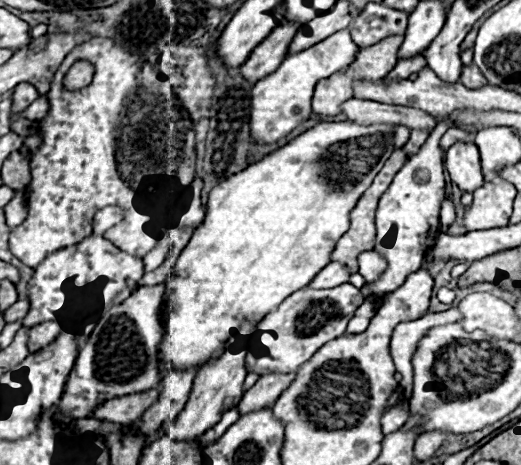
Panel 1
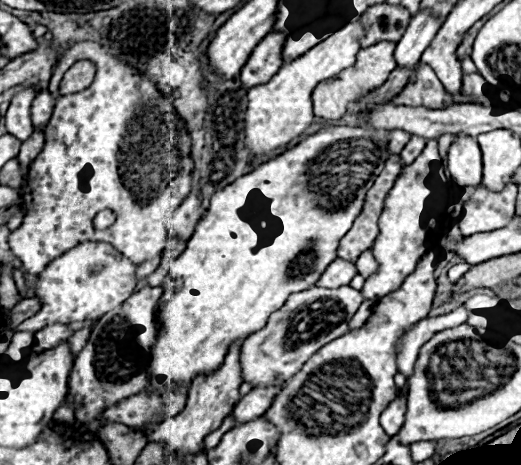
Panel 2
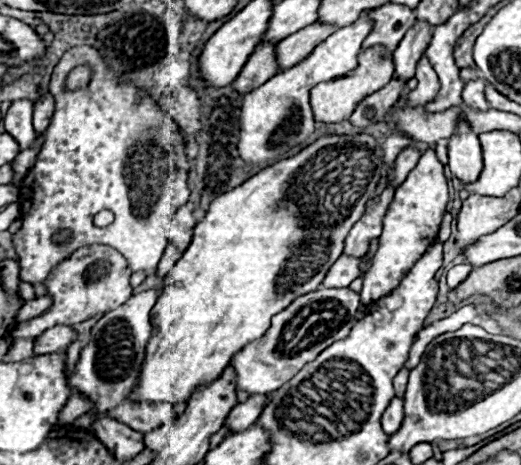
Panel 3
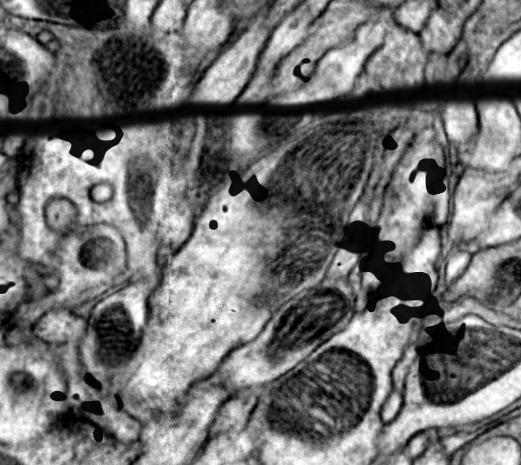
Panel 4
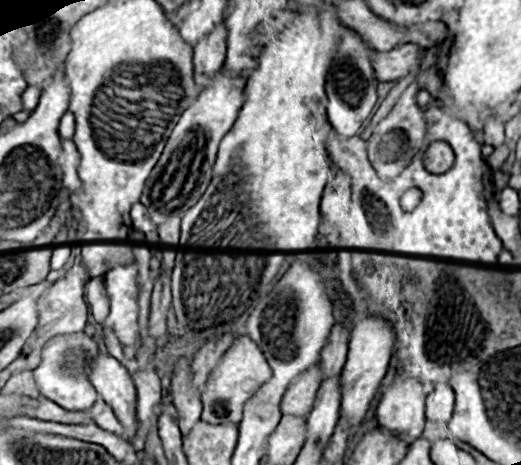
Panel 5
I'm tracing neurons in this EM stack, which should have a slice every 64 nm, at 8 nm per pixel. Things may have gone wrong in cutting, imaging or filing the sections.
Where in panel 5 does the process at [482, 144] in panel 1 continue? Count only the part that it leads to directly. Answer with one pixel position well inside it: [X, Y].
[62, 375]

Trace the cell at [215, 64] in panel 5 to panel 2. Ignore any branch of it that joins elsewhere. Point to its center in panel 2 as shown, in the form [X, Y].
[259, 401]

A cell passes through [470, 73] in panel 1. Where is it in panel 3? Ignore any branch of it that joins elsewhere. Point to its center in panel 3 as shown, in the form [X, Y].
[474, 95]

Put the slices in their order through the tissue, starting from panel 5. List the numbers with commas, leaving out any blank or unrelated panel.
5, 4, 3, 2, 1

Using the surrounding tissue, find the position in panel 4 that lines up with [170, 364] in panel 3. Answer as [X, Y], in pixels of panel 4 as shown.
[169, 351]

